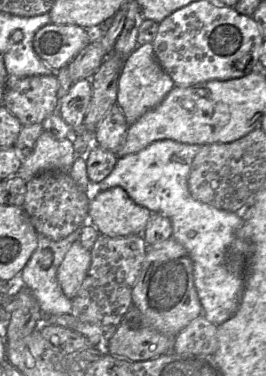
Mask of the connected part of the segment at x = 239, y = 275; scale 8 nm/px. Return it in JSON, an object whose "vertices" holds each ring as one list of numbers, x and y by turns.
{"vertices":[[170,139,157,140,136,153,119,157,111,173,98,183,88,178,86,156,75,157,68,173,90,200,100,191,119,186,136,204,169,218,172,238,188,251,193,261,194,285,202,314,208,321,219,326,231,318,239,307,245,286,250,245,236,235,243,223,241,213,220,210,192,197,188,189,188,177,191,163,200,150,201,145,197,144]]}

